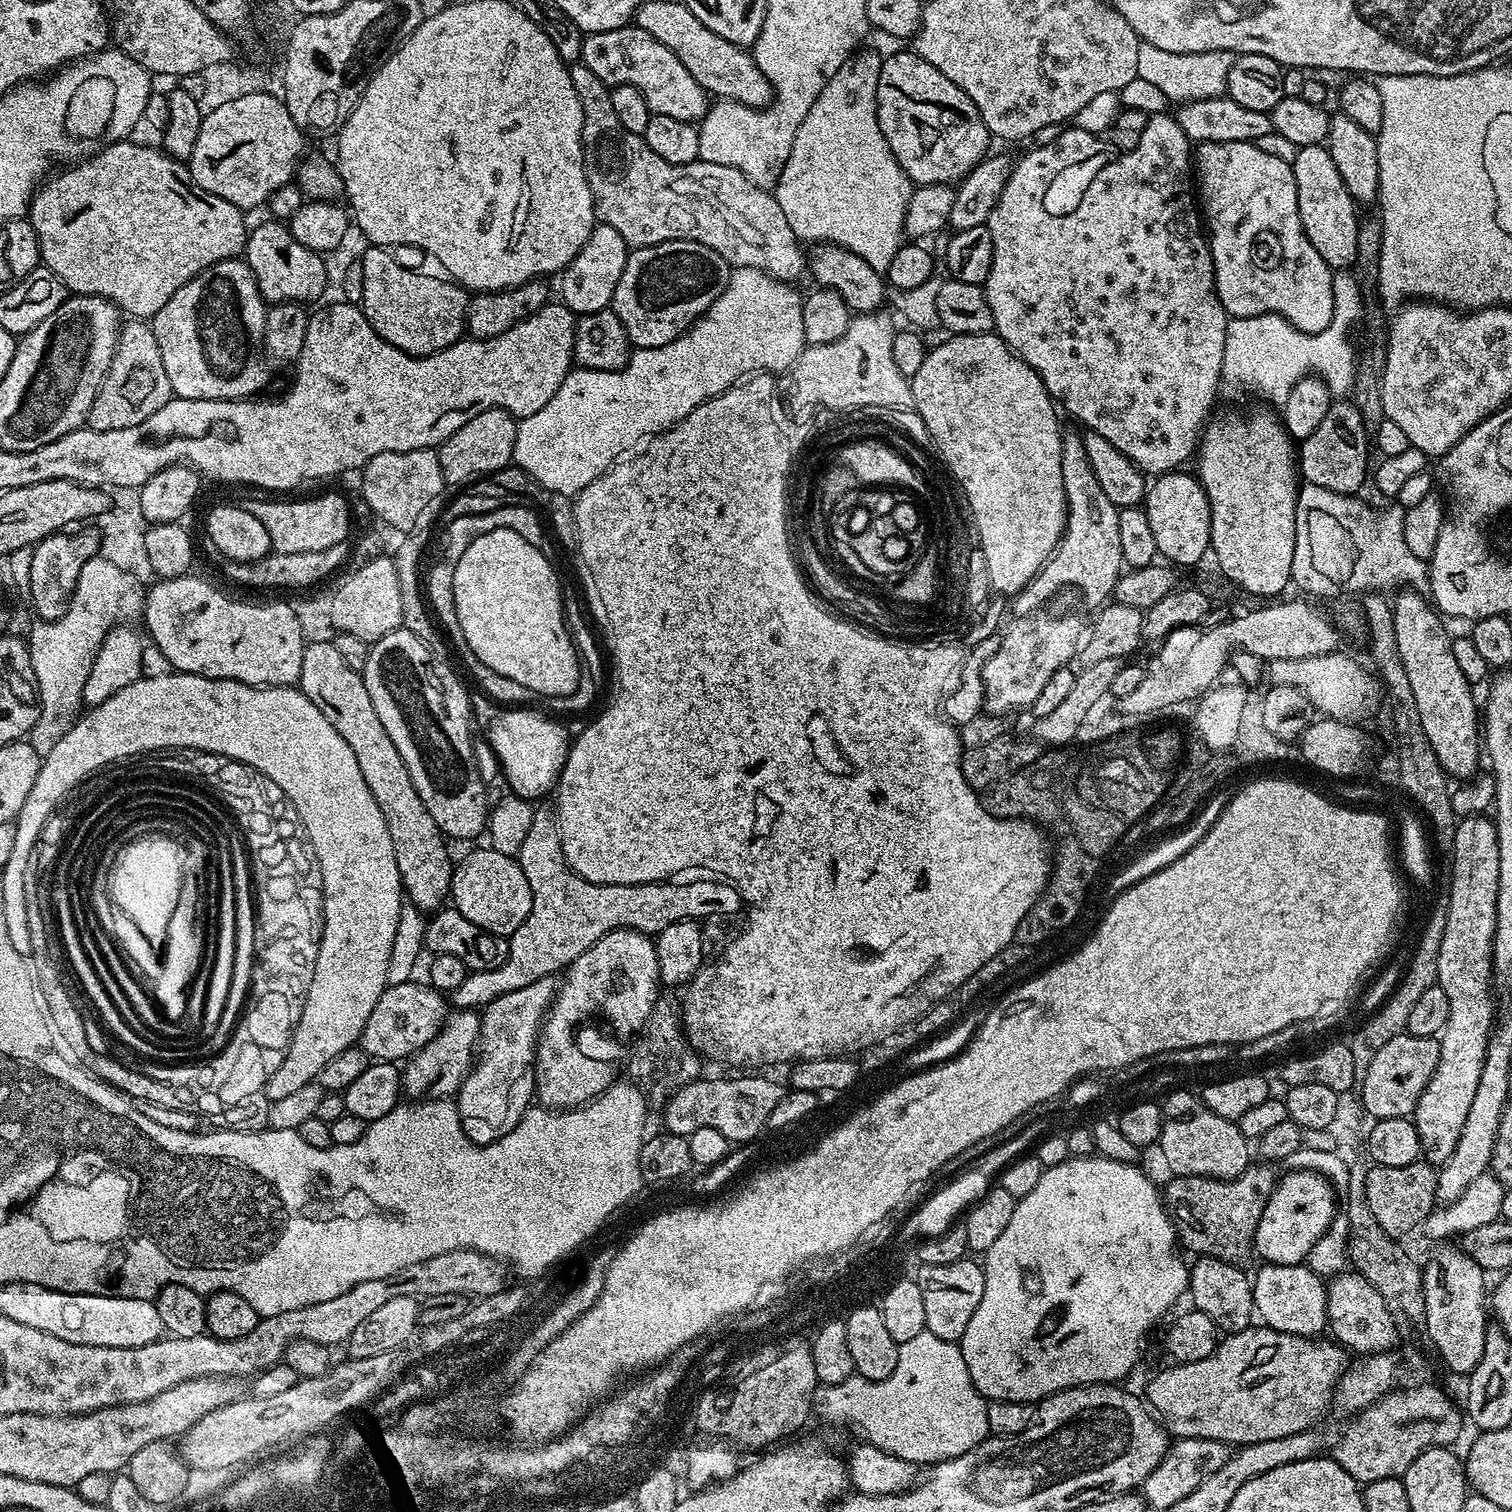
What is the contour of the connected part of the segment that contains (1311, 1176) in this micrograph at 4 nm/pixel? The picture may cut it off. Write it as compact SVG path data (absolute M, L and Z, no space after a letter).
M1292 1170L1287 1173L1289 1176L1281 1175L1276 1181L1276 1189L1270 1194L1270 1202L1266 1202L1266 1210L1262 1210L1262 1218L1258 1222L1256 1239L1254 1241L1254 1252L1265 1264L1281 1264L1290 1266L1291 1264L1305 1263L1318 1238L1326 1234L1326 1230L1338 1215L1336 1209L1337 1189L1331 1180L1319 1172L1311 1170Z

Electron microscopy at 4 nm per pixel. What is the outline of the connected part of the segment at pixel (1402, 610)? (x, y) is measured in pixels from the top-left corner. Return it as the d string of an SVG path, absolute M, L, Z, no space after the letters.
M1404 590L1391 601L1398 654L1406 668L1428 745L1449 777L1463 782L1477 775L1480 760L1482 764L1482 724L1472 697L1474 688L1454 659L1453 633L1444 629L1441 613L1420 595L1416 590Z

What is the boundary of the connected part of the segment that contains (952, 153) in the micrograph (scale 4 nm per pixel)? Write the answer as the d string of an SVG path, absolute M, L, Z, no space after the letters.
M914 50L896 52L893 56L885 55L882 59L882 70L878 74L878 98L876 113L878 126L894 154L913 185L950 184L955 185L974 170L974 166L984 159L989 151L990 133L982 122L974 102L942 70L934 70L926 58Z

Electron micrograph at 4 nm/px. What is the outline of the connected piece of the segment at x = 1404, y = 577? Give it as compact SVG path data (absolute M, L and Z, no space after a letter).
M1301 483L1296 493L1296 560L1292 564L1291 583L1309 592L1304 593L1309 597L1336 598L1341 594L1363 594L1368 591L1383 593L1386 588L1400 590L1405 586L1423 589L1428 582L1428 564L1415 556L1410 546L1406 546L1405 509L1393 506L1389 512L1380 513L1375 512L1371 506L1371 503L1355 495L1343 496L1334 490L1322 490L1322 486Z

